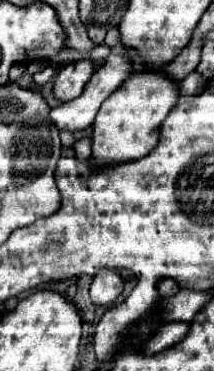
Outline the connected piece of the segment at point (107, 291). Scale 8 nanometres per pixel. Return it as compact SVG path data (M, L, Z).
M103 269L93 277L91 283L91 301L95 305L103 305L109 307L115 303L115 299L121 295L123 291L123 279L119 273Z

